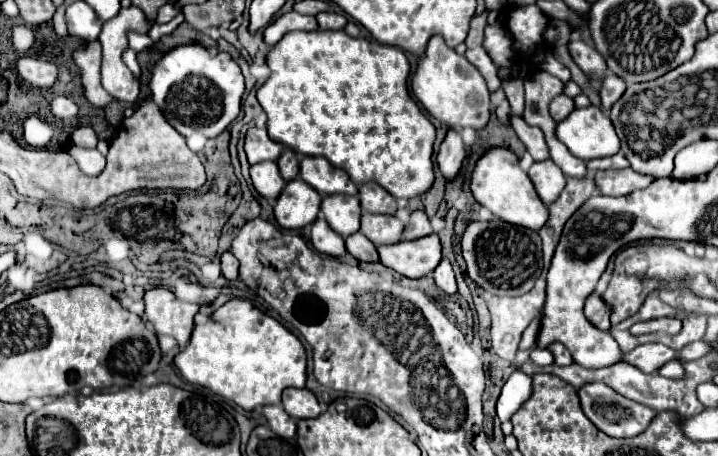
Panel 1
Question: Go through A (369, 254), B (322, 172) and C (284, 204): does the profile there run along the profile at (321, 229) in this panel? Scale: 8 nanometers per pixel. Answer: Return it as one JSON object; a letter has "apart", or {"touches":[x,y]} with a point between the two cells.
{"A":{"touches":[345,245]},"B":"apart","C":{"touches":[314,220]}}

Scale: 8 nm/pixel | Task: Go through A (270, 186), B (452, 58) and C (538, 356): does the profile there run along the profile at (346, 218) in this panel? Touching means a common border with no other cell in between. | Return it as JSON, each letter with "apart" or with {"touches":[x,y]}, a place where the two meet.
{"A":"apart","B":"apart","C":"apart"}

